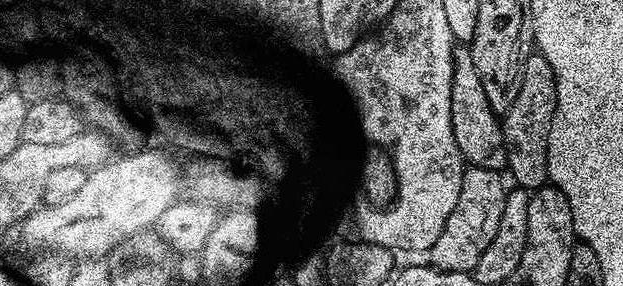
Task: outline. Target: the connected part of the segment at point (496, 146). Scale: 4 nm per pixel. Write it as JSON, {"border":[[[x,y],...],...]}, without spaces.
{"border":[[[457,46],[453,50],[453,77],[451,78],[451,122],[455,130],[456,141],[461,147],[461,154],[466,161],[475,168],[504,169],[509,163],[509,145],[505,142],[505,130],[502,117],[497,116],[493,104],[489,101],[491,95],[485,79],[479,74],[479,70],[473,61],[473,53],[468,47]]]}

